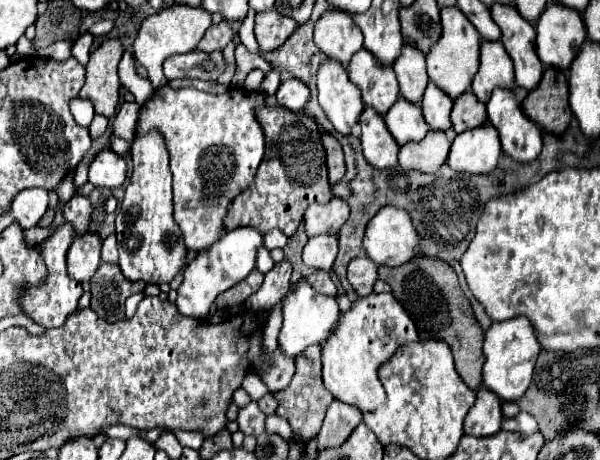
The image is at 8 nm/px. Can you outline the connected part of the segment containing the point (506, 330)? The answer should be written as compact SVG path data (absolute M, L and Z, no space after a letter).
M512 318L506 322L494 322L484 340L484 370L482 370L482 384L494 392L500 402L516 402L524 396L530 386L534 364L540 352L540 344L536 344L532 324L524 318Z

